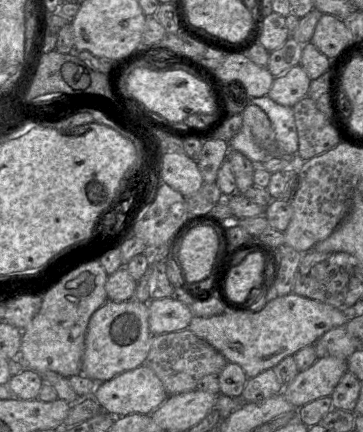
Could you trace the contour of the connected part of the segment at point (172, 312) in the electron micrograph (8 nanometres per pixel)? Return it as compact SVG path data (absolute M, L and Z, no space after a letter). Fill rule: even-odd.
M171 297L148 303L148 326L153 336L187 329L192 317L188 305Z

